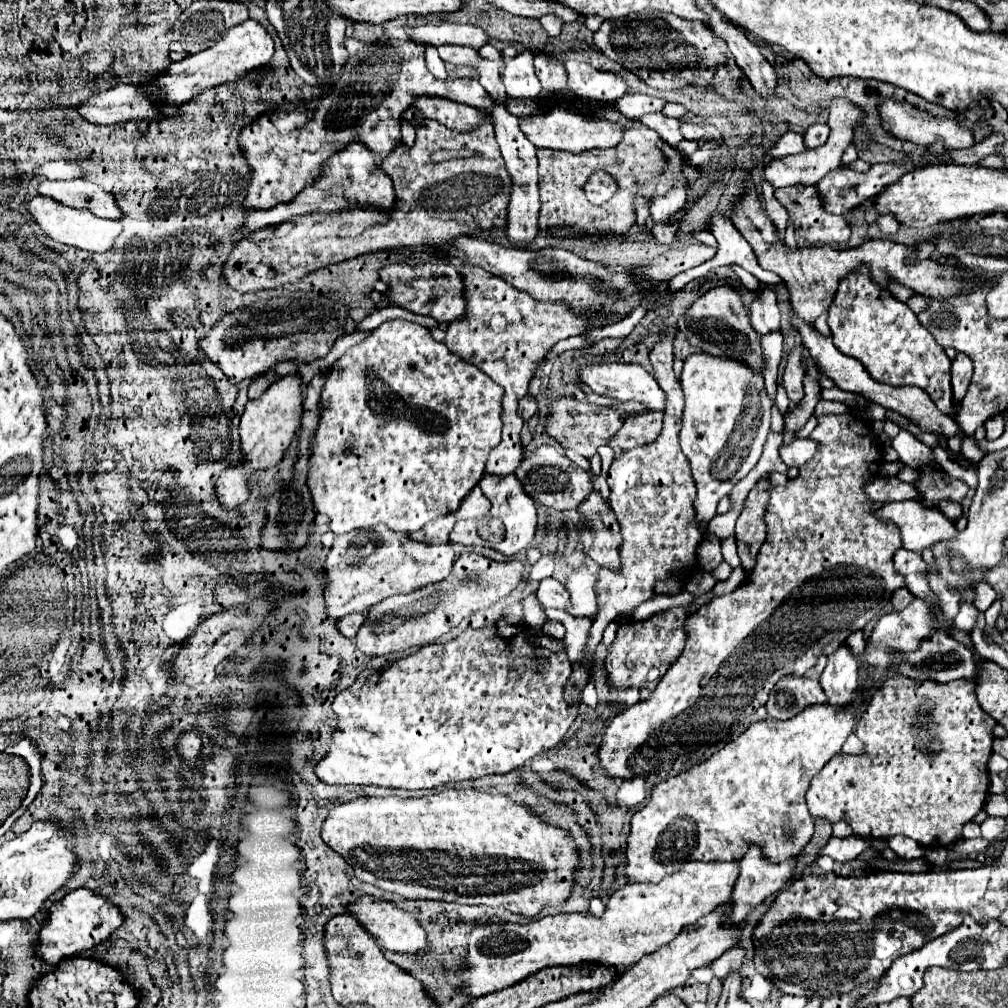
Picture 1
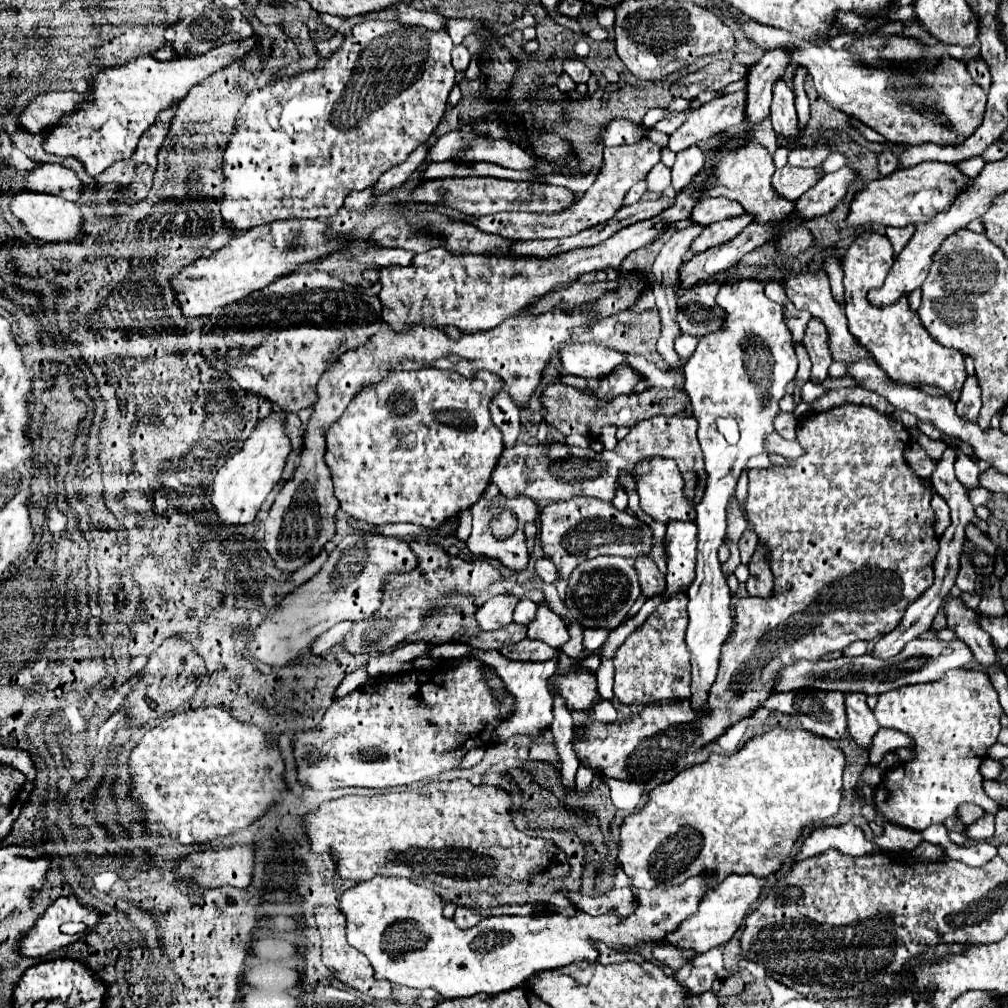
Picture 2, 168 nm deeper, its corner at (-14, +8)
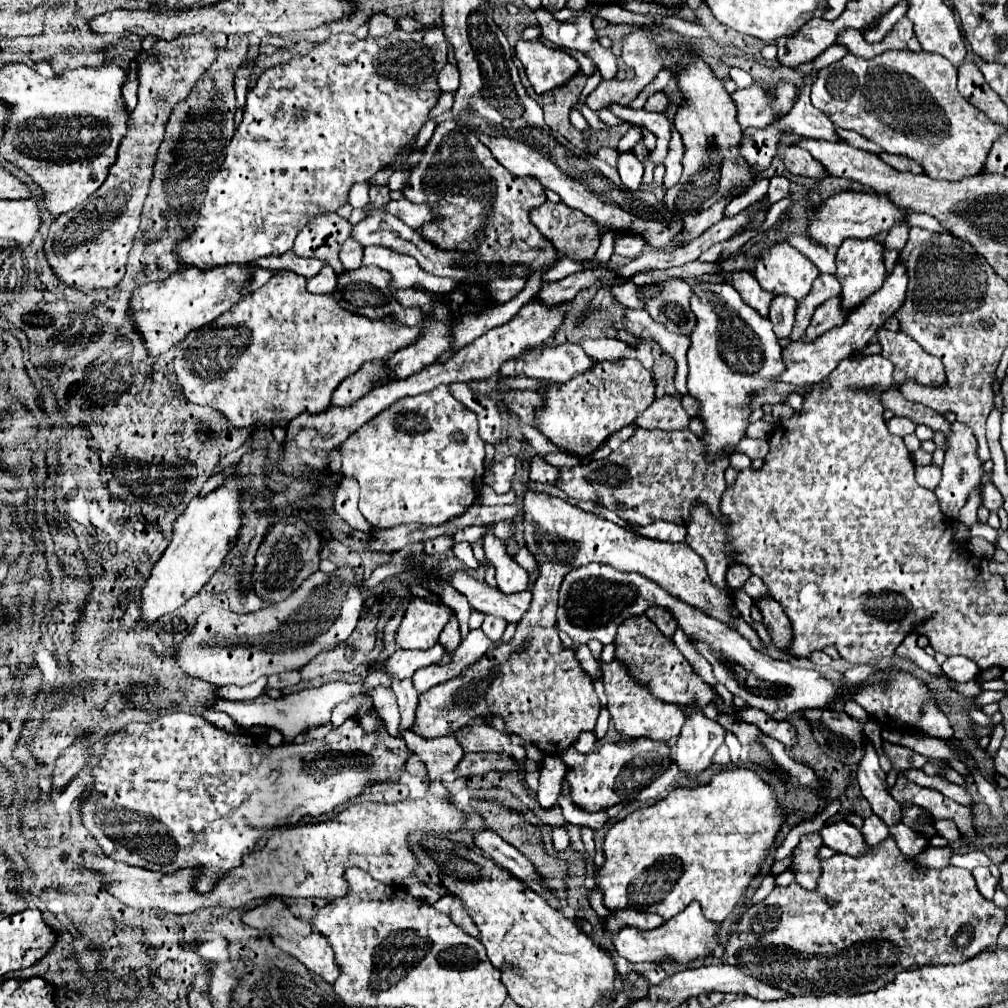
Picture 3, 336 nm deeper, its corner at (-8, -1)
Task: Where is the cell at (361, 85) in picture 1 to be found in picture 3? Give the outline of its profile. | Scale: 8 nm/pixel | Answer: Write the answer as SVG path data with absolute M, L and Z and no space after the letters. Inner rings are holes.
M434 26L430 30L414 30L414 32L394 30L392 34L376 36L376 38L368 36L364 40L356 38L354 34L334 34L334 36L326 38L326 42L318 44L308 56L294 58L286 64L278 64L274 68L268 68L258 78L258 84L254 88L250 88L250 92L248 92L242 122L234 130L234 136L226 146L226 156L224 156L222 168L208 184L208 194L202 202L202 210L200 210L200 218L194 226L194 234L190 234L190 238L184 240L176 248L176 254L180 256L180 260L186 266L194 264L194 266L206 270L206 268L212 268L216 264L250 262L250 260L256 260L260 256L270 256L272 252L282 254L282 252L290 250L298 232L308 224L310 218L324 214L324 212L336 212L338 208L342 208L348 202L348 194L350 194L350 188L354 184L368 182L378 170L392 164L402 152L408 152L414 146L420 128L424 126L424 122L430 116L430 110L438 104L440 86L436 86L436 76L446 64L446 54L448 54L448 44L446 44L446 38L442 34L442 28Z

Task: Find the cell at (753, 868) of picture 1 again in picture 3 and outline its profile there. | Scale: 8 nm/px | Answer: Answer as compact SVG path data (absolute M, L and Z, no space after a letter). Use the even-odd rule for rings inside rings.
M692 902L684 912L676 918L666 920L662 926L654 930L636 930L636 928L622 928L618 936L612 936L618 956L626 958L628 962L656 962L660 958L672 958L678 964L688 964L698 958L706 958L718 946L718 932L722 922L708 922L702 914L702 906Z

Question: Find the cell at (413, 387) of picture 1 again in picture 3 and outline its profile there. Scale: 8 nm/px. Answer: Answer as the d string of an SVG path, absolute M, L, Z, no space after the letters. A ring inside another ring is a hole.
M438 386L438 388L434 388L430 392L424 392L424 394L418 394L418 396L400 398L398 402L388 406L388 410L382 410L380 414L376 414L376 418L370 418L364 426L360 426L360 430L350 434L348 440L338 446L338 452L342 456L342 474L344 474L344 478L356 478L358 484L360 484L360 512L364 514L364 518L370 524L380 526L380 528L392 528L392 526L400 526L400 524L430 524L430 526L444 524L444 522L464 514L474 504L474 500L478 498L480 488L482 488L484 442L478 436L476 414L472 410L468 410L460 400L456 400L448 386Z

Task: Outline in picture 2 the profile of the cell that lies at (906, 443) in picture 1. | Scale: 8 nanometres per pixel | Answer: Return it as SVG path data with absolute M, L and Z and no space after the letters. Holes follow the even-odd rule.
M978 487L978 489L970 489L970 501L974 507L978 505L988 505L992 501L992 493L984 487Z

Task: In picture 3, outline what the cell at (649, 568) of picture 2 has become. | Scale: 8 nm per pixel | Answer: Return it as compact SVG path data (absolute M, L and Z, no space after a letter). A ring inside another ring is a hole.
M650 606L650 608L646 610L646 616L658 626L658 630L660 630L664 636L672 638L674 630L676 630L676 622L674 622L672 614L668 614L668 610L664 610L662 606Z

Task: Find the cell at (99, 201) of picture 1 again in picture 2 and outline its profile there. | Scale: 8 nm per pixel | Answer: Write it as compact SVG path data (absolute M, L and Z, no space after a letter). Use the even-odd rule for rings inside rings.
M40 163L34 169L30 169L28 175L24 177L22 189L34 193L58 195L70 201L76 201L84 193L82 183L70 169L62 165L50 165L50 163Z

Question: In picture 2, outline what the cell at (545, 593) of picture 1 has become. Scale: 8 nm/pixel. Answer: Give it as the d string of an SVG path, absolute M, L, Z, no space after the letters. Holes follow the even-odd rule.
M548 557L538 559L534 565L534 571L536 571L536 577L542 579L544 583L554 583L558 579L558 571L554 569L554 563Z

